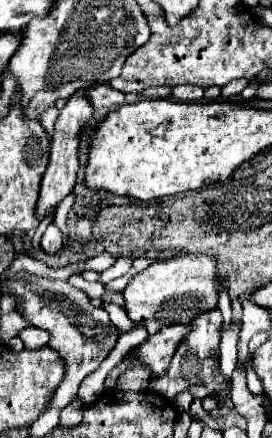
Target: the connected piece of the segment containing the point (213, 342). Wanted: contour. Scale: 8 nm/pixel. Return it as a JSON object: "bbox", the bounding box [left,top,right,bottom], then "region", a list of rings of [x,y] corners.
{"bbox":[152,310,230,398],"region":[[[210,310],[210,314],[200,314],[192,324],[192,334],[188,336],[188,342],[180,344],[180,350],[176,350],[172,358],[172,366],[164,378],[154,378],[152,386],[162,388],[162,394],[166,398],[174,398],[178,392],[190,392],[194,398],[206,398],[206,396],[224,396],[230,382],[222,376],[220,370],[220,310]]]}

